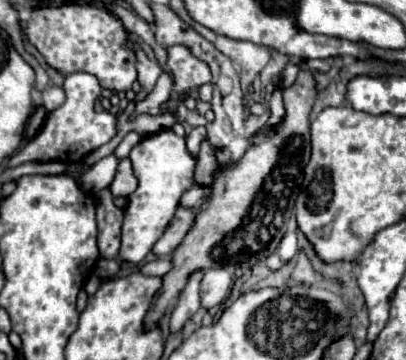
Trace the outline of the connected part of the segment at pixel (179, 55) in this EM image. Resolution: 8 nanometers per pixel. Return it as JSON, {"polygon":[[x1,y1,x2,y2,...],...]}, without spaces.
{"polygon":[[171,46,167,48,167,54,169,54,169,70,173,74,173,92,163,110,175,112,173,98,187,94,191,88,207,84,211,80,211,72,207,64,191,56,191,52,185,46]]}

